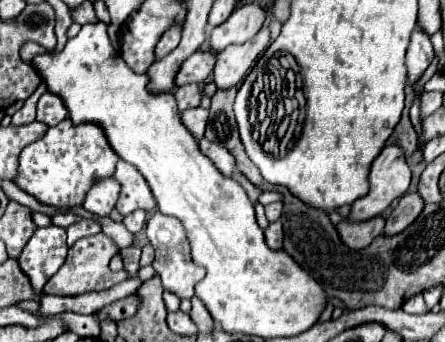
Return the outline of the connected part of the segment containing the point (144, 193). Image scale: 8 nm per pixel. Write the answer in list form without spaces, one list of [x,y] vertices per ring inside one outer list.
[[[123,159],[117,163],[115,175],[113,175],[119,185],[121,185],[121,197],[117,201],[117,211],[121,215],[129,215],[135,209],[143,211],[153,211],[155,209],[155,197],[143,179],[143,175],[131,165],[125,163]]]

